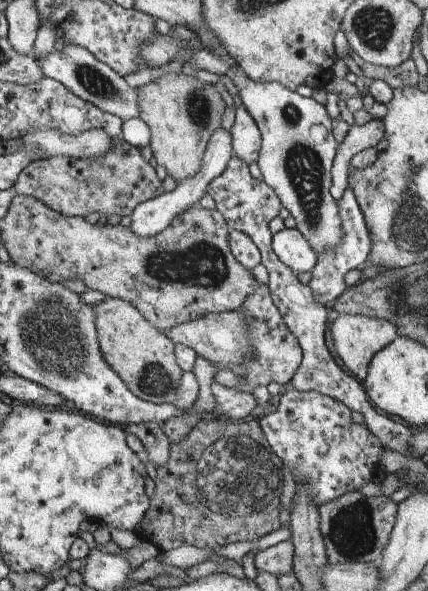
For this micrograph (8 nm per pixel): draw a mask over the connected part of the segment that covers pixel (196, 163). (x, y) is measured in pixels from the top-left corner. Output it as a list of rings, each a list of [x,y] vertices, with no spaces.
[[[181,71],[167,74],[139,90],[138,117],[150,128],[150,147],[157,165],[161,164],[177,184],[194,177],[202,167],[210,139],[221,126],[225,102],[219,92],[213,84],[196,80]]]

